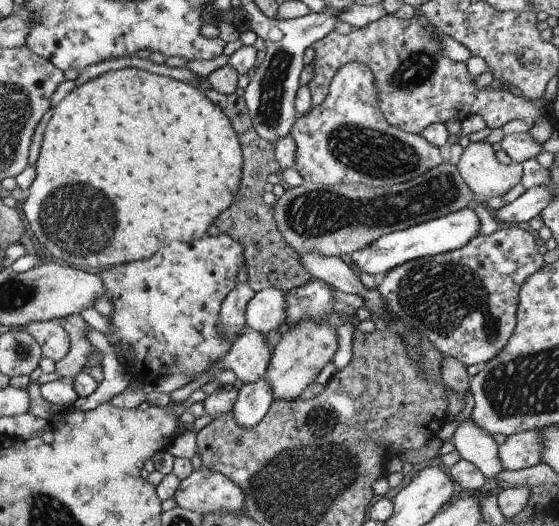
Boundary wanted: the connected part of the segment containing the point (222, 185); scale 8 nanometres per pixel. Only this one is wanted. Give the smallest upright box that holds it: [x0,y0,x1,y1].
[21,68,243,270]

